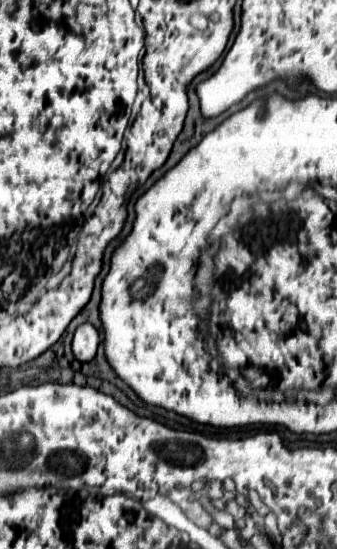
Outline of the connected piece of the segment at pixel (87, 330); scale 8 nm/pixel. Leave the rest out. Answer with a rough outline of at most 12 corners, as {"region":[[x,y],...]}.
{"region":[[92,324],[76,328],[72,354],[78,362],[90,362],[100,344]]}

